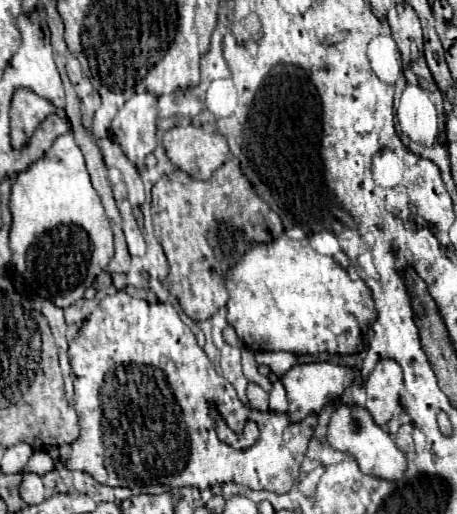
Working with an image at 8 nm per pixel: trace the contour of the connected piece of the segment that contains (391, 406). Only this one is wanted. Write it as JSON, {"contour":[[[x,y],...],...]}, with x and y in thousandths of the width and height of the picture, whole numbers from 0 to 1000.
{"contour":[[[840,696],[823,708],[801,739],[801,794],[810,798],[818,821],[845,825],[875,786],[880,755],[880,716],[867,700]]]}

